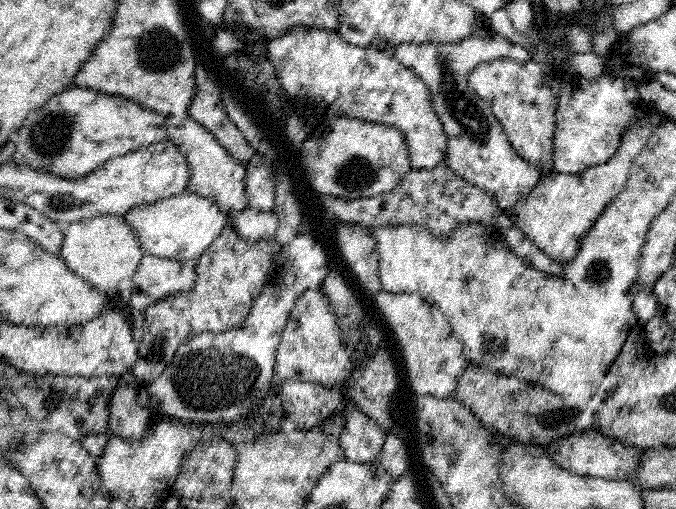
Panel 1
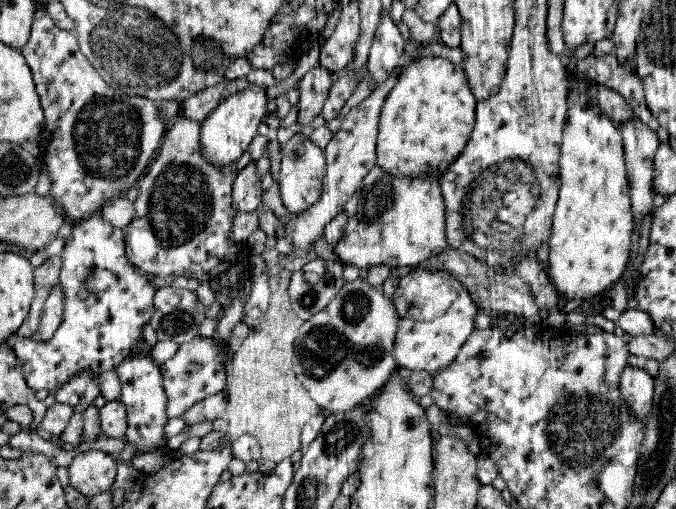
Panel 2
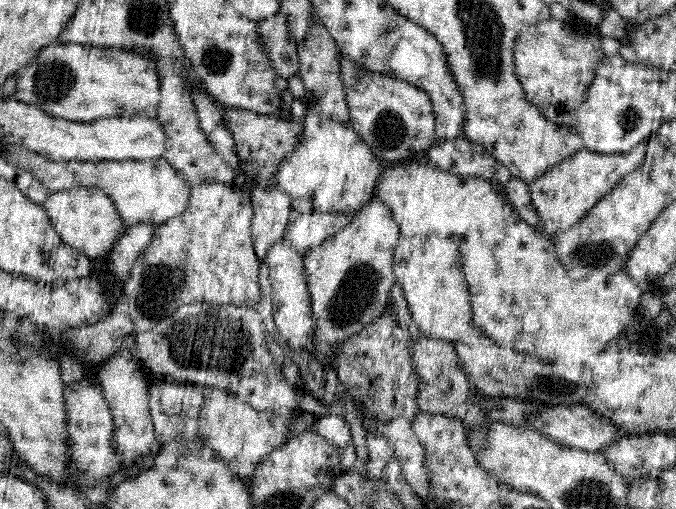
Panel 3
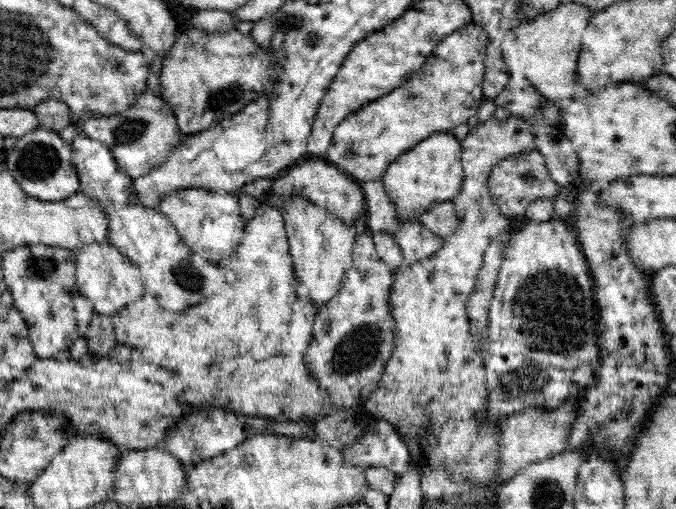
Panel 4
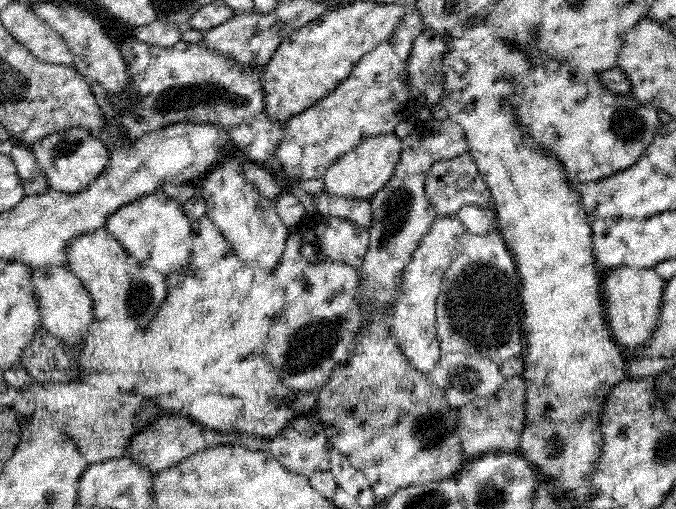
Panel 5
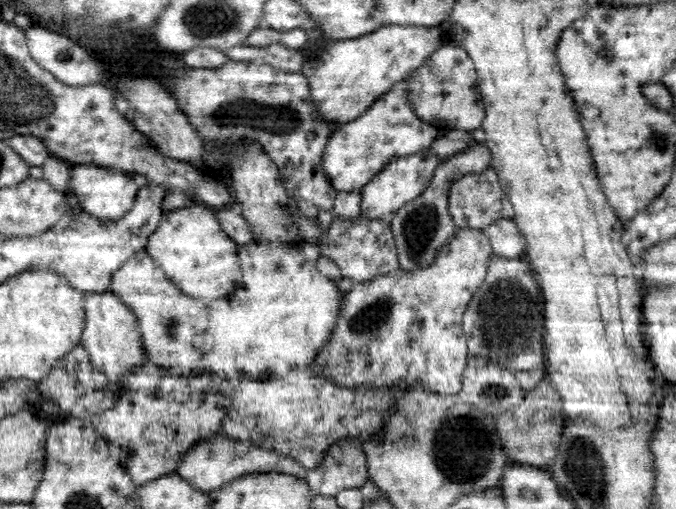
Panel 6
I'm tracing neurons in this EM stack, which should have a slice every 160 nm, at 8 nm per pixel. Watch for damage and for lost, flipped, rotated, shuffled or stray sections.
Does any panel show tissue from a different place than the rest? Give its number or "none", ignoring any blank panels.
2

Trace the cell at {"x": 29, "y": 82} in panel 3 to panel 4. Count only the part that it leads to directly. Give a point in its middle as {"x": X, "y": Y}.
{"x": 619, "y": 132}

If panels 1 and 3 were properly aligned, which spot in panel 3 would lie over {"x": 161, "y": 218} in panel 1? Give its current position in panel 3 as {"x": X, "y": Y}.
{"x": 148, "y": 176}

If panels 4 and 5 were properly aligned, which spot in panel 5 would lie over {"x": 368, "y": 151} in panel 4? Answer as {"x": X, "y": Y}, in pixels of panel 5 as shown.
{"x": 304, "y": 154}

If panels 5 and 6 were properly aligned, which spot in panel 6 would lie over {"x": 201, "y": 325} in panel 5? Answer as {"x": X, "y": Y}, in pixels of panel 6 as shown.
{"x": 233, "y": 343}

